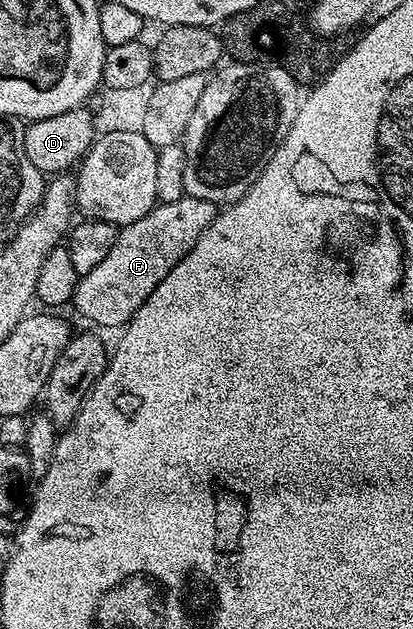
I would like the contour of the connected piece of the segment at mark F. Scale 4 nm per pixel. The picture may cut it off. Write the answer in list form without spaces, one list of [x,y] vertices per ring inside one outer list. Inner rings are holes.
[[[187,195],[181,200],[157,204],[141,220],[122,227],[113,248],[109,250],[109,255],[91,272],[80,277],[71,301],[72,307],[75,306],[87,319],[107,328],[118,329],[127,325],[161,280],[195,247],[197,240],[218,214],[219,208],[216,203]]]

